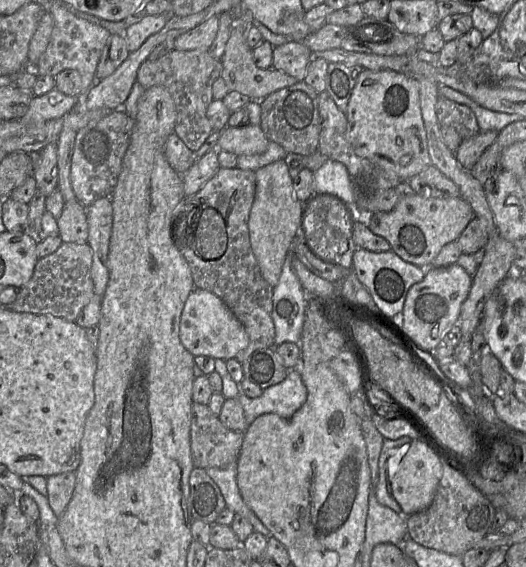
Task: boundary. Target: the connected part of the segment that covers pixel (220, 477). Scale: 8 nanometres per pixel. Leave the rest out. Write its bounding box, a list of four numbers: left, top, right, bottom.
[204,462,269,537]

